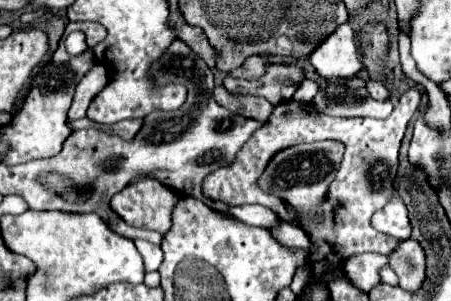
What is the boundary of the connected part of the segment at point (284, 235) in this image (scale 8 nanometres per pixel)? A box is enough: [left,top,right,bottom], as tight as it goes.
[271,222,309,250]

